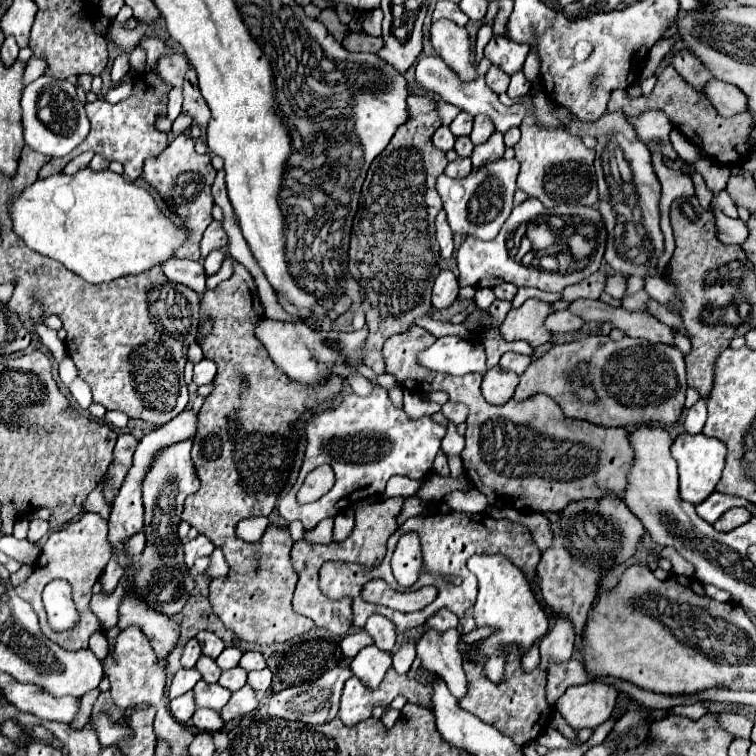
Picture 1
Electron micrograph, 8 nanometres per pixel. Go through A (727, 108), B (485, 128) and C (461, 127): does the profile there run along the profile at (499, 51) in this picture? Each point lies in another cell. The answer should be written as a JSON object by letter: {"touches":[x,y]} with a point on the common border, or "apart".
{"A":"apart","B":"apart","C":"apart"}

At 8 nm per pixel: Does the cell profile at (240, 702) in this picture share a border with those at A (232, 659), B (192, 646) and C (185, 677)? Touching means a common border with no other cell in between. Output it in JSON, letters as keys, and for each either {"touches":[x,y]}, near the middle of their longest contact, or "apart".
{"A":"apart","B":"apart","C":"apart"}

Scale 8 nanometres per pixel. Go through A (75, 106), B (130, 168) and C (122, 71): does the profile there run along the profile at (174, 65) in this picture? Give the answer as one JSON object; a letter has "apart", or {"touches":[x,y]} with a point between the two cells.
{"A":"apart","B":{"touches":[158,74]},"C":"apart"}

